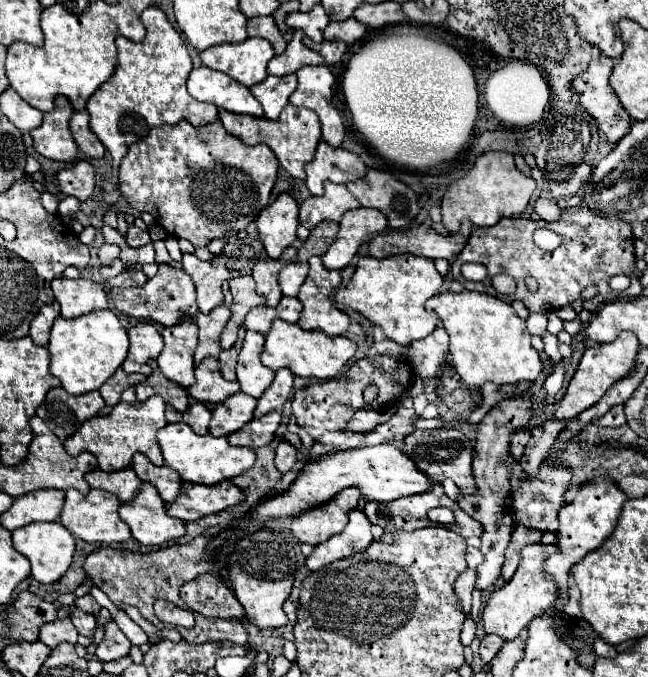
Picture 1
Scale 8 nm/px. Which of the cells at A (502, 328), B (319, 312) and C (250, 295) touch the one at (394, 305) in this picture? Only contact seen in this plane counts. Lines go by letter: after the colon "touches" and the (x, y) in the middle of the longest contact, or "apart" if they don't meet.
A: touches (432, 310)
B: touches (332, 298)
C: apart

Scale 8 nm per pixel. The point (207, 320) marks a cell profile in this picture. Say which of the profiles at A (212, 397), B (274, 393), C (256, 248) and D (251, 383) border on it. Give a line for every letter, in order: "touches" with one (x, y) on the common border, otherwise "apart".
A: touches (207, 357)
B: apart
C: touches (211, 309)
D: apart

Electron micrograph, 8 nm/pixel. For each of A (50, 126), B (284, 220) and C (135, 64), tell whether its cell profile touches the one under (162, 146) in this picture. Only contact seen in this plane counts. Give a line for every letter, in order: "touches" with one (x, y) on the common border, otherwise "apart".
A: apart
B: touches (262, 209)
C: touches (155, 127)

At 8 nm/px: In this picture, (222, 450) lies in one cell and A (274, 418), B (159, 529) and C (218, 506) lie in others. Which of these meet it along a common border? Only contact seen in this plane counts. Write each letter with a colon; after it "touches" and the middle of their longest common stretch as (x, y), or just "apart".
A: touches (239, 446)
B: apart
C: touches (206, 484)

